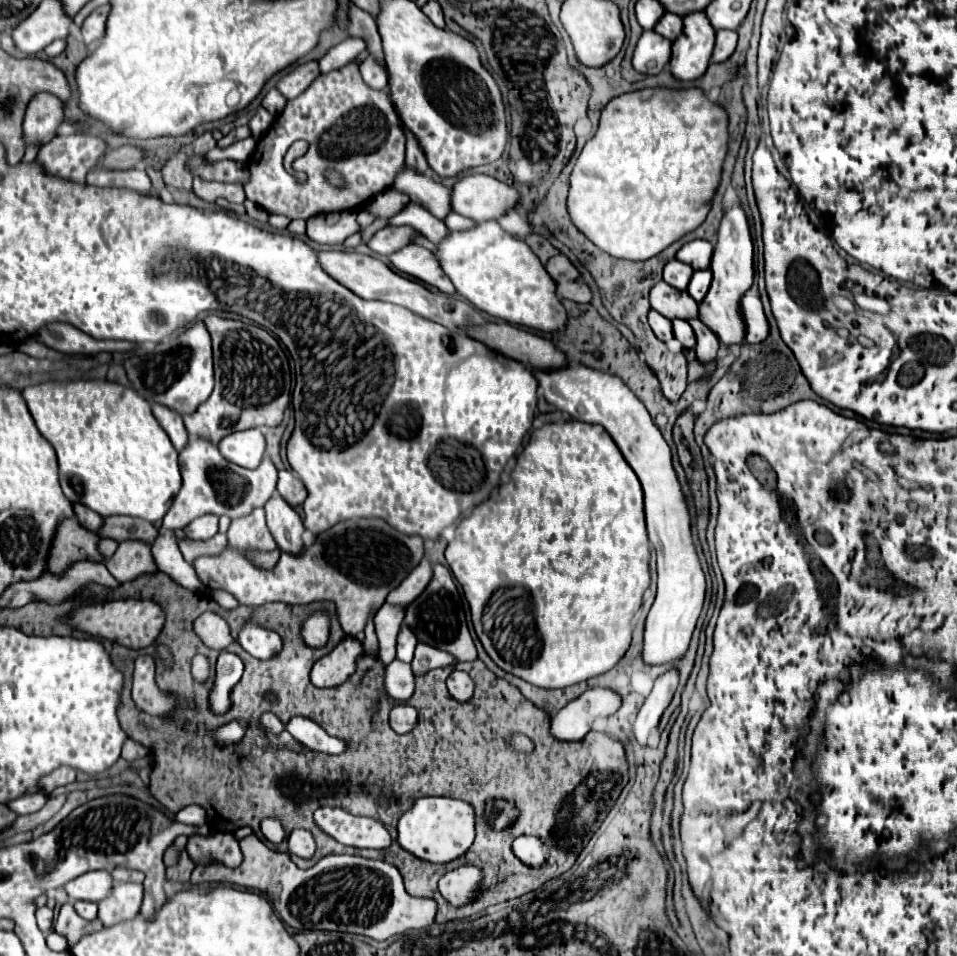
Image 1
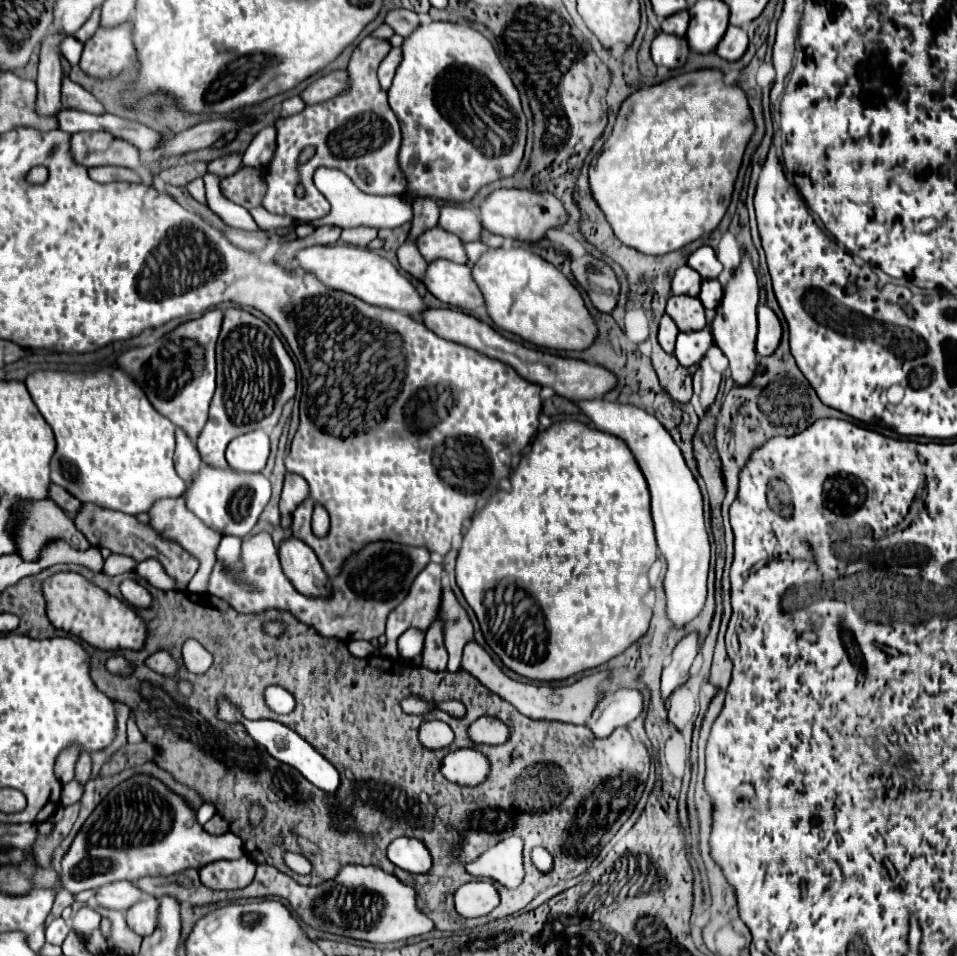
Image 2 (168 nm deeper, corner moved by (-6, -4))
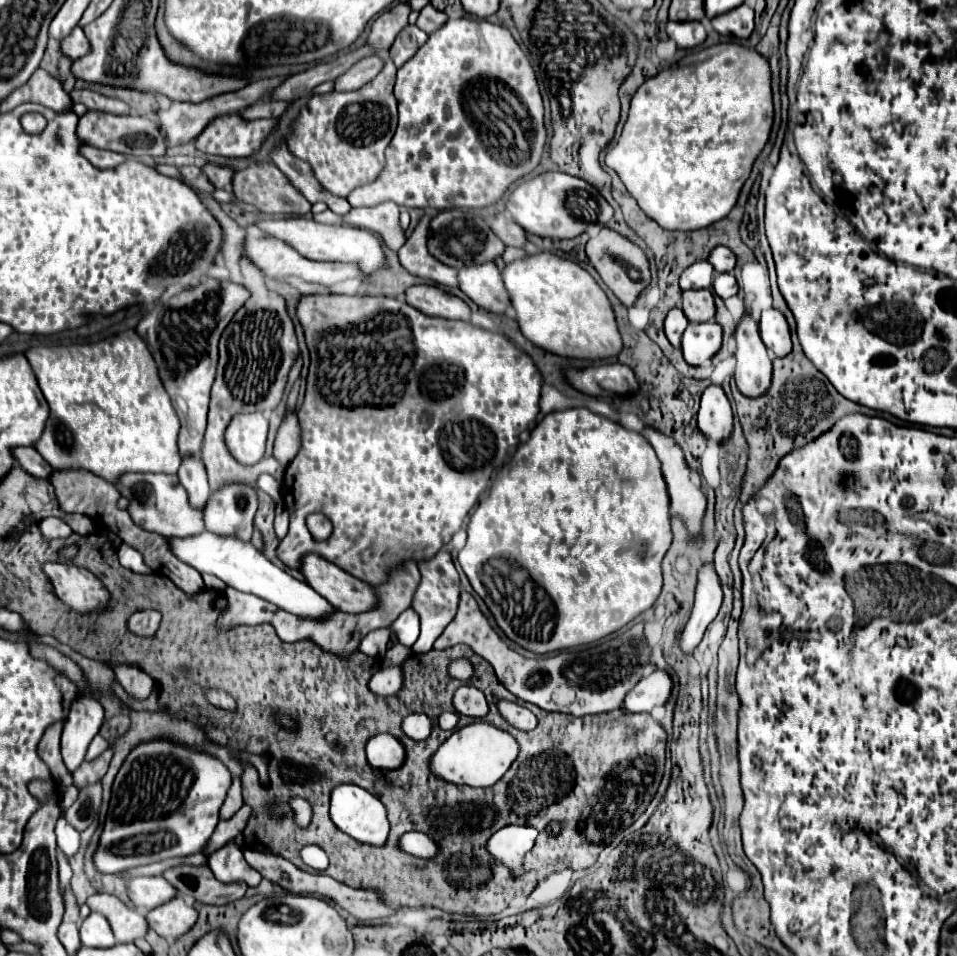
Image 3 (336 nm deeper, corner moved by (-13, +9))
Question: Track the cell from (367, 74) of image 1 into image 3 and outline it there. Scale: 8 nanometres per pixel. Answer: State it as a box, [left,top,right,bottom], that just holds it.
[391,25,429,67]

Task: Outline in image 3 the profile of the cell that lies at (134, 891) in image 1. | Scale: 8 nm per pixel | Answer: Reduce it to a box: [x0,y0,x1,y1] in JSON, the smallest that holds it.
[147,895,199,939]

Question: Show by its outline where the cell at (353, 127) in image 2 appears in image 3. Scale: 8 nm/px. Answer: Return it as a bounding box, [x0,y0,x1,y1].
[289,1,409,197]

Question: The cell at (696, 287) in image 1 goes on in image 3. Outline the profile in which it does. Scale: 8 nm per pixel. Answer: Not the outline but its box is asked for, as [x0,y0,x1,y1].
[713,273,739,299]

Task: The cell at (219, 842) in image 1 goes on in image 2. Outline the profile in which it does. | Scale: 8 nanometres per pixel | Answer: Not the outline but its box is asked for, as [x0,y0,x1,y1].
[198,856,256,890]

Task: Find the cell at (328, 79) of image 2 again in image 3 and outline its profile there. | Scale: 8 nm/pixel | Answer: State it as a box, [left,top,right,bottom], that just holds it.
[335,57,383,91]

